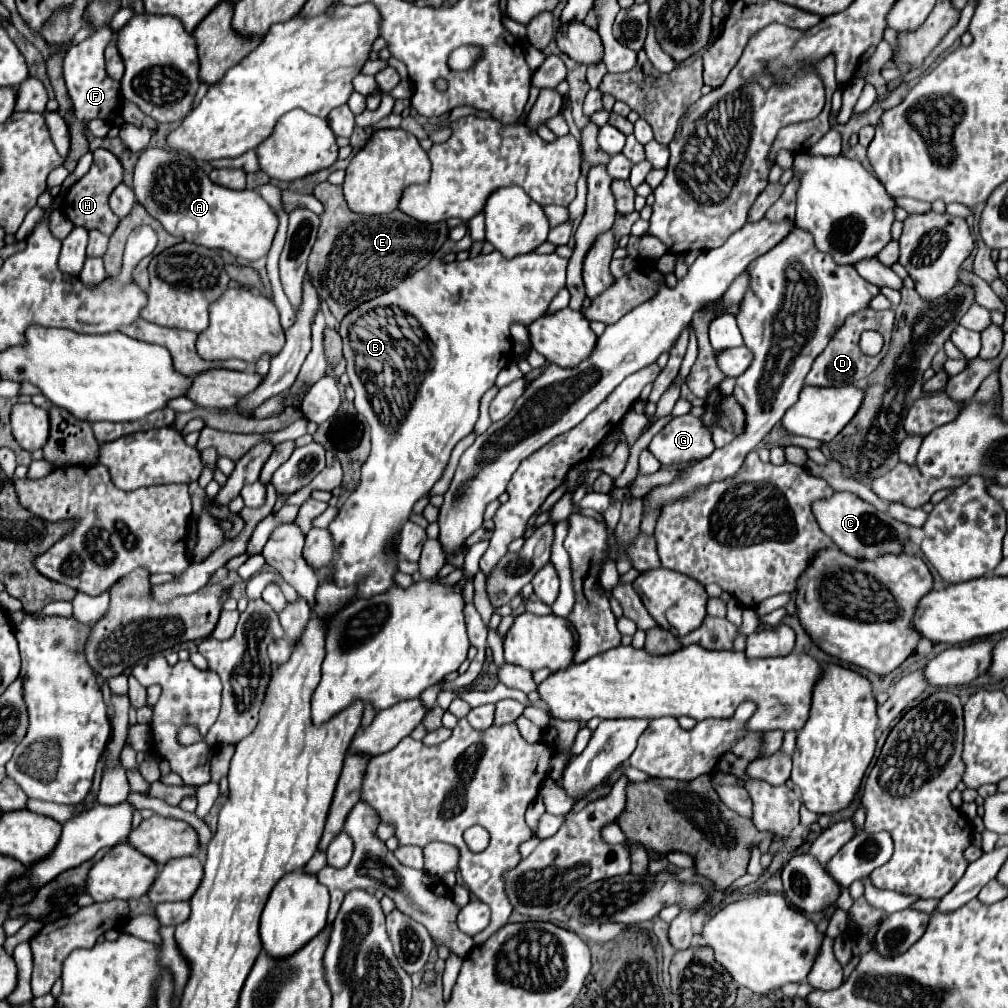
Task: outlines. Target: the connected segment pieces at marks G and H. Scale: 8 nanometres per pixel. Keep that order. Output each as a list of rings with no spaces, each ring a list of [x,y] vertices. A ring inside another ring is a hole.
[[[691,414],[673,418],[649,444],[649,452],[663,466],[697,462],[715,450],[711,430]]]
[[[97,148],[93,152],[93,164],[91,164],[89,172],[83,178],[79,178],[65,194],[65,198],[61,202],[61,212],[75,226],[83,226],[85,230],[99,230],[105,236],[111,236],[111,232],[117,228],[119,218],[109,208],[109,196],[121,184],[121,180],[123,180],[123,168],[121,168],[121,162],[117,160],[117,156],[105,148]]]

